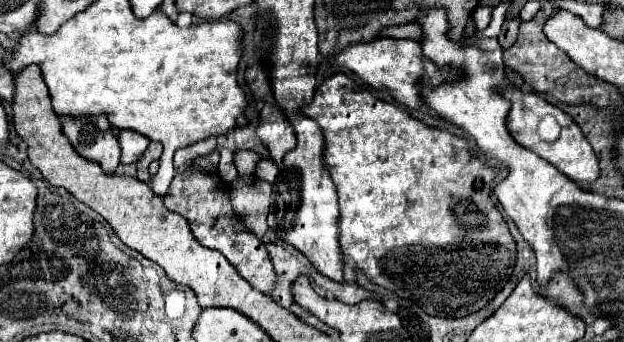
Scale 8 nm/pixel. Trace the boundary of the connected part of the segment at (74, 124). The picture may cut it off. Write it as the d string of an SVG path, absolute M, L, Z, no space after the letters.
M105 115L61 117L63 133L73 149L79 155L85 155L85 159L97 161L105 173L113 173L121 163L121 147L107 121Z

